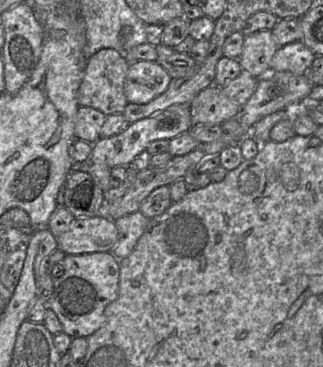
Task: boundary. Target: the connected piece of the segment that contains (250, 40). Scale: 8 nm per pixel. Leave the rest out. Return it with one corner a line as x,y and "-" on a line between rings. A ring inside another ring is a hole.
271,30
255,32
245,37
239,63
245,72
259,77
270,69
270,62
278,48

